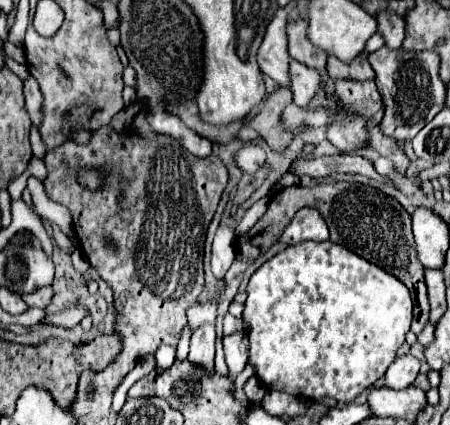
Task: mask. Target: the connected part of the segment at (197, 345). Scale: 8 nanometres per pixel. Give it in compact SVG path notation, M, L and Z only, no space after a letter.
M212 324L200 326L190 340L190 354L188 360L206 372L214 370L214 346L216 346L216 332Z

